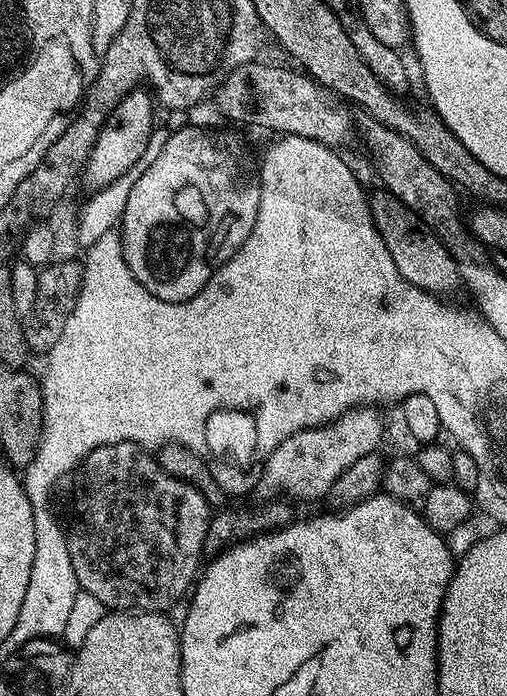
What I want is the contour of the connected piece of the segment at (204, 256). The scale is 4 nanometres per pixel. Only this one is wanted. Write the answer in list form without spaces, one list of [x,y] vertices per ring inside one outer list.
[[[204,128],[178,129],[150,160],[143,165],[144,173],[136,176],[130,198],[126,198],[126,210],[118,225],[120,242],[124,245],[124,261],[134,278],[159,300],[180,304],[199,294],[213,272],[235,254],[254,230],[260,205],[258,164],[244,149],[238,133],[224,132],[219,136]]]

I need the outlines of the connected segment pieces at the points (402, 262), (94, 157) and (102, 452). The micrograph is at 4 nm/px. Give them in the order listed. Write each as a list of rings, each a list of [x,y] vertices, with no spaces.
[[[380,190],[376,197],[373,195],[370,203],[374,226],[378,234],[382,234],[382,242],[386,242],[386,250],[390,250],[394,266],[398,266],[398,274],[402,274],[406,282],[433,294],[445,294],[461,287],[460,267],[456,265],[455,258],[435,231],[429,230],[424,221],[414,214],[414,210],[407,208],[387,190]]]
[[[134,90],[129,96],[124,96],[122,102],[118,102],[116,109],[108,115],[107,122],[100,128],[98,138],[90,150],[88,162],[84,165],[83,175],[88,176],[93,189],[106,188],[118,178],[129,175],[133,171],[132,167],[145,159],[144,151],[152,140],[152,123],[156,120],[152,104],[154,96],[151,91]]]
[[[130,442],[98,446],[89,456],[85,456],[83,460],[79,461],[79,468],[74,473],[74,479],[75,488],[71,494],[75,516],[73,518],[73,529],[66,535],[70,546],[70,562],[74,562],[74,574],[78,578],[81,589],[94,594],[94,598],[98,598],[98,602],[102,602],[105,609],[108,610],[143,610],[163,613],[168,610],[164,608],[174,607],[184,595],[185,599],[201,571],[202,560],[200,564],[200,555],[205,555],[206,552],[204,543],[210,523],[210,506],[206,502],[206,498],[202,498],[202,494],[198,494],[198,490],[194,490],[194,486],[166,474],[166,470],[162,470],[162,466],[149,449]]]

